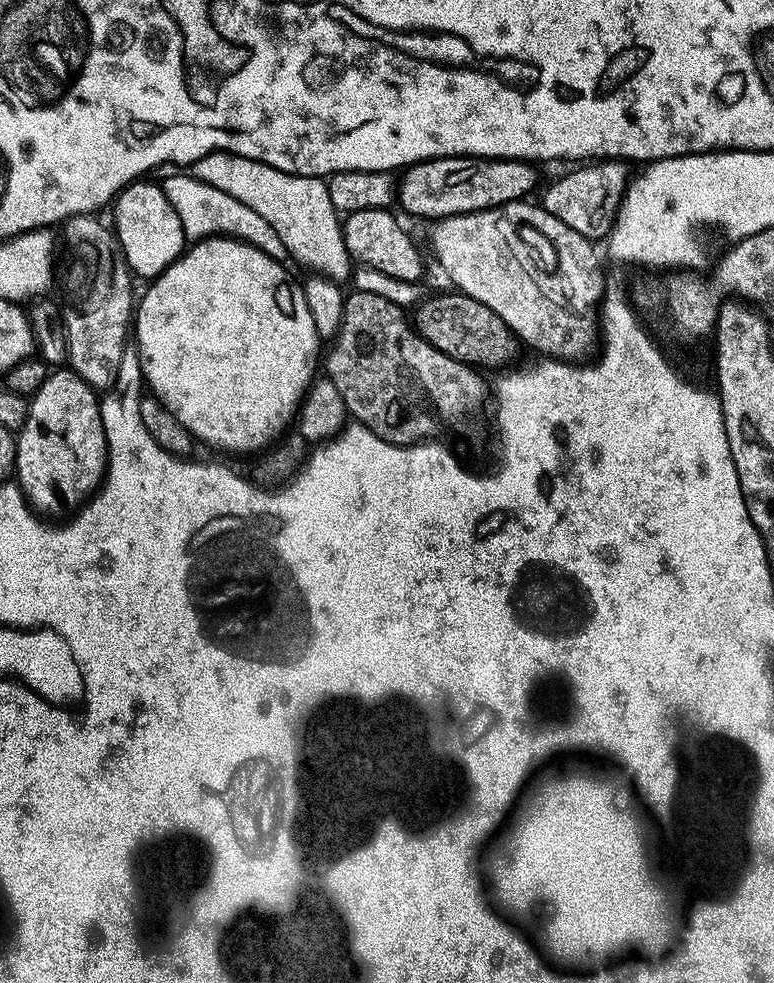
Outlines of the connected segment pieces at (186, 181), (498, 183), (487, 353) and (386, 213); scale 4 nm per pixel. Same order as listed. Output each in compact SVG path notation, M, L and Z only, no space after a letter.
M177 174L163 181L163 189L166 192L170 204L174 207L189 243L200 243L203 240L217 238L231 238L243 241L262 250L270 258L280 263L289 261L286 245L279 235L272 229L265 218L259 216L250 207L245 206L230 194L217 190L208 183L198 182L190 174Z
M447 156L441 160L427 160L421 164L413 165L411 168L405 171L404 180L398 186L397 201L398 206L408 214L420 219L420 220L432 220L431 222L439 222L442 220L448 220L452 216L469 216L475 212L491 212L492 209L506 206L507 203L518 203L520 201L527 201L532 191L540 184L540 172L535 163L526 160L481 160L475 156Z
M449 293L431 297L415 309L414 327L417 334L448 357L469 367L482 370L507 367L506 364L518 352L519 339L488 306L475 302L464 293Z
M368 209L349 215L342 226L347 250L361 267L380 271L396 280L421 283L425 279L422 256L392 213L389 209Z

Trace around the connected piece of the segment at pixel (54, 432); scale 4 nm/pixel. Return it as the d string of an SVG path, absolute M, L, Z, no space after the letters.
M65 370L65 372L53 371L49 375L45 385L31 397L30 407L28 410L28 422L26 426L18 433L18 443L16 449L18 450L18 458L16 459L16 475L15 479L18 481L18 486L23 490L25 496L28 497L29 504L36 509L37 513L44 518L56 518L52 516L60 516L64 512L64 504L71 510L79 510L84 507L85 504L91 501L92 497L100 491L107 475L108 475L108 435L104 429L104 423L102 422L102 414L100 413L100 406L102 400L98 395L96 389L91 388L81 376L76 375L71 370Z

